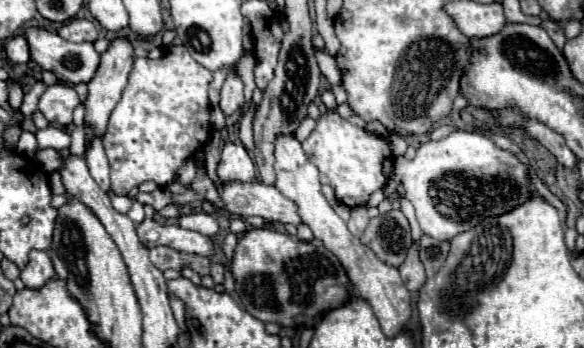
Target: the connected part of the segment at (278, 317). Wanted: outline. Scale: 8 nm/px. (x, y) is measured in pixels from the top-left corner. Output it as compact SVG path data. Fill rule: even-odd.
M270 228L248 230L234 248L230 268L236 280L234 296L248 314L262 322L310 326L318 320L320 312L340 306L350 298L352 284L334 254Z

